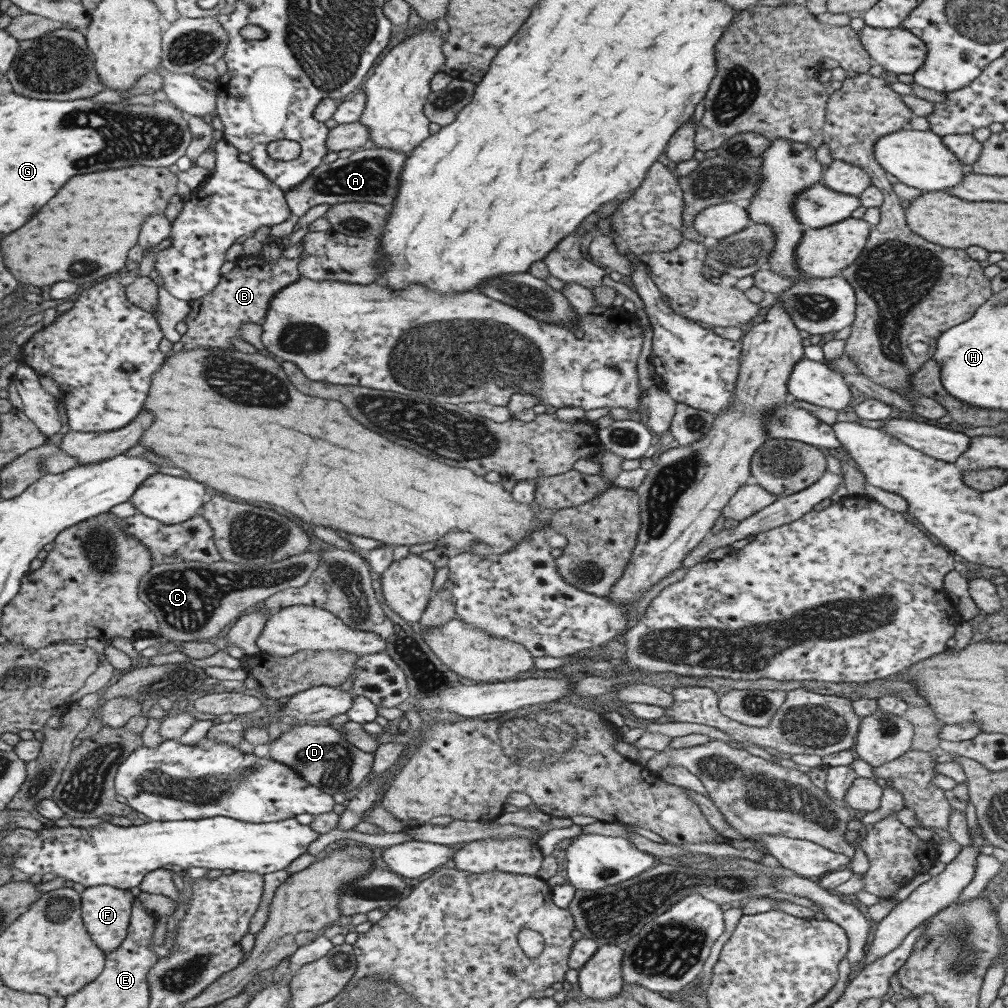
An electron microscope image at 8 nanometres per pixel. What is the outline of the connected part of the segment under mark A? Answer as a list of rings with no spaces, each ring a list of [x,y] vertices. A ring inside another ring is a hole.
[[[374,147],[355,150],[351,155],[338,158],[329,164],[321,163],[296,188],[289,189],[288,192],[284,193],[284,200],[291,214],[285,222],[271,228],[271,235],[282,238],[290,234],[292,226],[295,225],[298,218],[311,207],[320,204],[335,205],[343,202],[365,202],[385,208],[392,207],[394,198],[397,196],[400,170],[406,155],[406,153],[389,150],[388,148]]]

